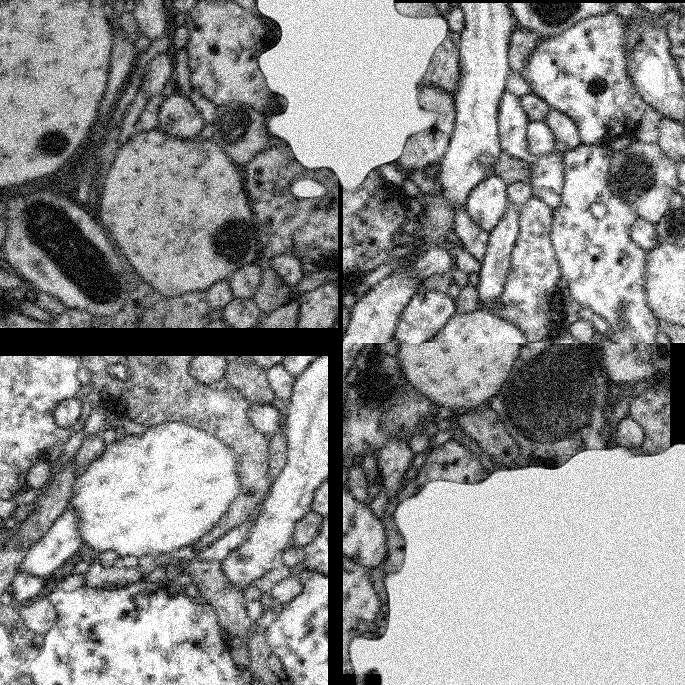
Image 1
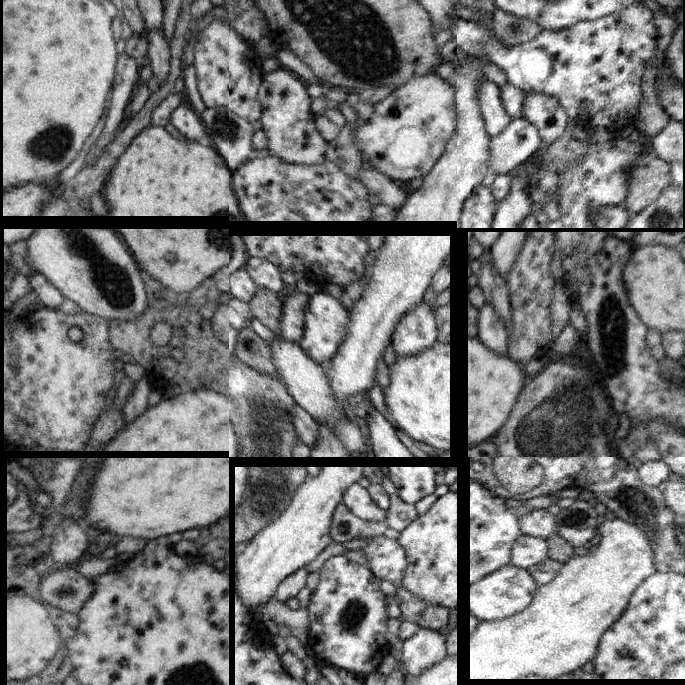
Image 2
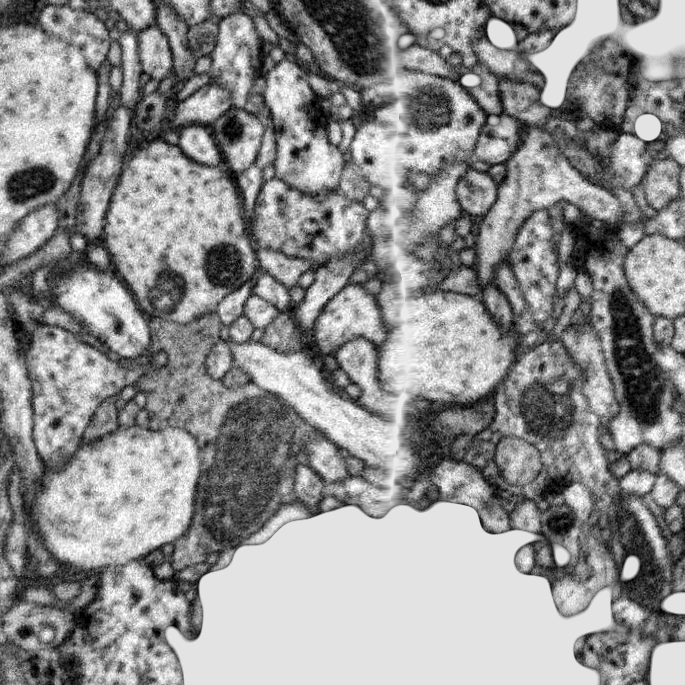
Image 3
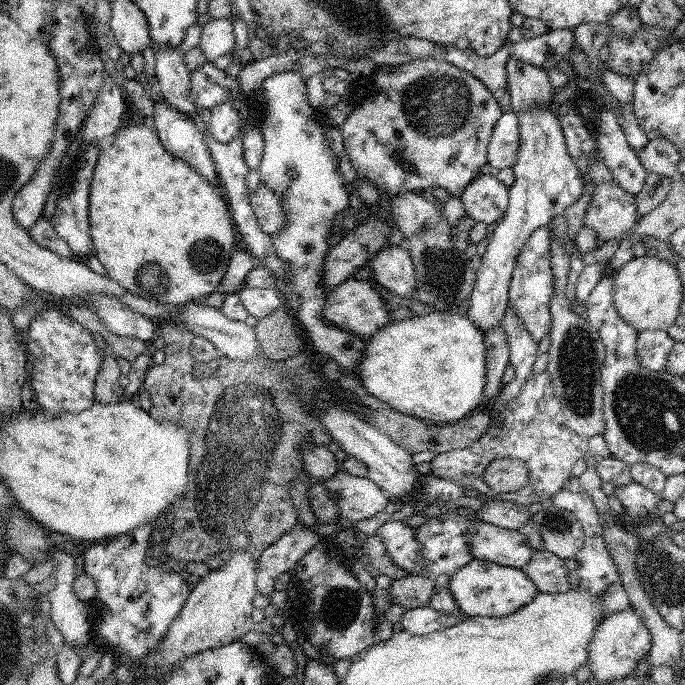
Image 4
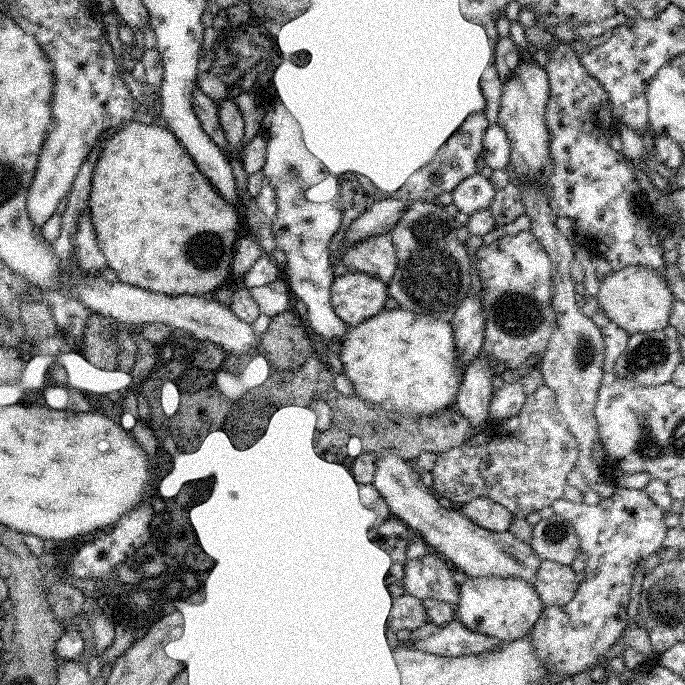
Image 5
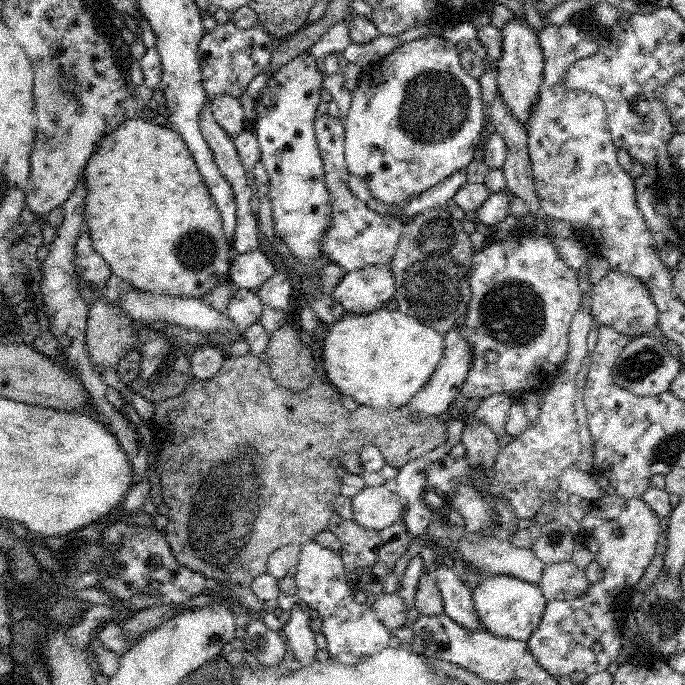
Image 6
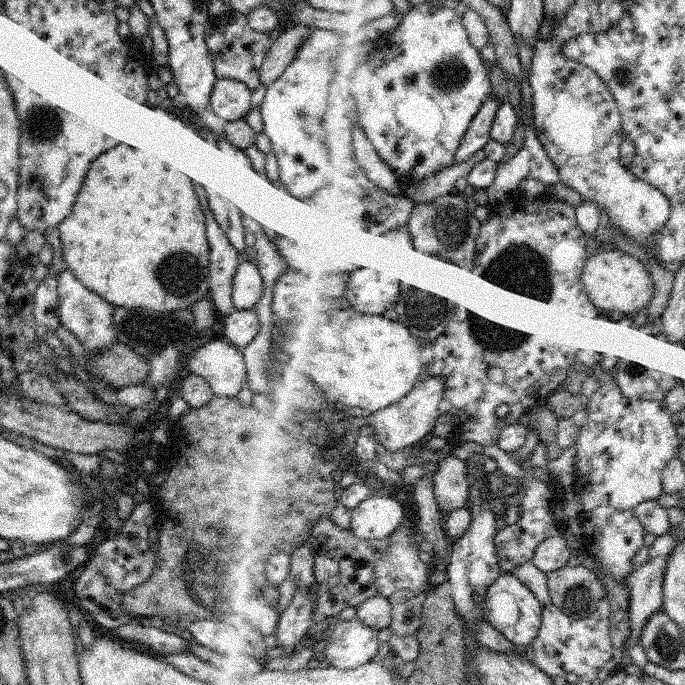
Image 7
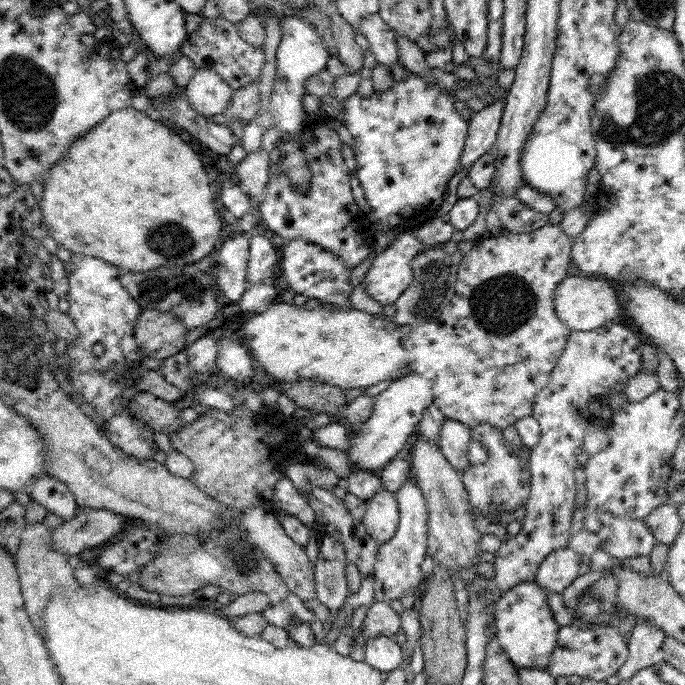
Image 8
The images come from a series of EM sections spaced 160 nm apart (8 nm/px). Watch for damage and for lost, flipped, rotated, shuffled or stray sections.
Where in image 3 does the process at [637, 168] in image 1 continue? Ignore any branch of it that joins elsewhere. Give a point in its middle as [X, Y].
[661, 185]

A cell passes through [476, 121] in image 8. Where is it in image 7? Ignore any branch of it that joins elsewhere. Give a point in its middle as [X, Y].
[477, 138]

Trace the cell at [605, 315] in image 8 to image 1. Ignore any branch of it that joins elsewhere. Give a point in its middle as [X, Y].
[680, 290]

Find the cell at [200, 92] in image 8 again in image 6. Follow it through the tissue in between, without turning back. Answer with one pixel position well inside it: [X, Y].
[228, 112]

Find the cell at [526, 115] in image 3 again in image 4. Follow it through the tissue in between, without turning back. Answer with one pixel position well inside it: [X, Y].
[529, 88]

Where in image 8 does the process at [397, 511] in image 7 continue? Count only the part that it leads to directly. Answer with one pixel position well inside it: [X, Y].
[382, 519]

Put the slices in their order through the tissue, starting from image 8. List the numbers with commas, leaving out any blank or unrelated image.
8, 7, 6, 5, 4, 3, 2, 1

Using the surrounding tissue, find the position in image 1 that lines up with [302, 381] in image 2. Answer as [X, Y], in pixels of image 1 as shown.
[288, 390]

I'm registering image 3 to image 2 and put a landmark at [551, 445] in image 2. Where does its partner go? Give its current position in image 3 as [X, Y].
[553, 419]

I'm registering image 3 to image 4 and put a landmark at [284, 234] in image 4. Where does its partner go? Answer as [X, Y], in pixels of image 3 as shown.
[287, 239]

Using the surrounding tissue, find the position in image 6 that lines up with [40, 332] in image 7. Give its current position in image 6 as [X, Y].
[52, 302]

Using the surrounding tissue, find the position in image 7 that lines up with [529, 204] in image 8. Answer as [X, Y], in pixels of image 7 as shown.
[547, 169]

